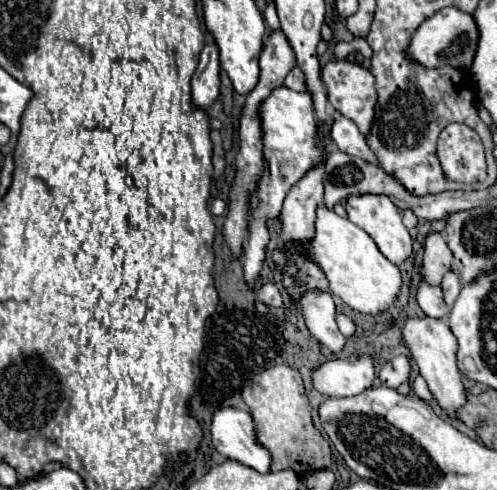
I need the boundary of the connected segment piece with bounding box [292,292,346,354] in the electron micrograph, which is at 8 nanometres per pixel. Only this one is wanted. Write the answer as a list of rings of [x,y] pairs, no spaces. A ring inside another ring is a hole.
[[[306,292],[302,300],[292,300],[298,312],[304,316],[310,334],[326,346],[330,352],[340,354],[346,346],[346,336],[336,324],[336,306],[328,292]]]

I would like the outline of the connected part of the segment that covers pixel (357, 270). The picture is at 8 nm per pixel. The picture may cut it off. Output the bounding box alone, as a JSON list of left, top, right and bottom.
[288,206,402,316]

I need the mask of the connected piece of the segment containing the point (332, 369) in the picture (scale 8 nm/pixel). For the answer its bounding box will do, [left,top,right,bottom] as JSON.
[312,356,374,398]

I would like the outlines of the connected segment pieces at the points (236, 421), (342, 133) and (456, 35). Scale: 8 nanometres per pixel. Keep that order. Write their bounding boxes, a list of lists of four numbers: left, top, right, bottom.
[[212,408,272,474],[332,112,378,164],[408,6,480,70]]

